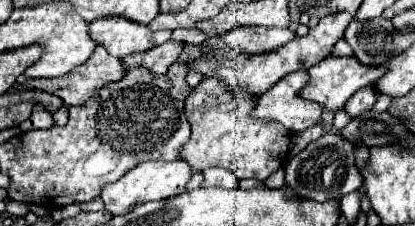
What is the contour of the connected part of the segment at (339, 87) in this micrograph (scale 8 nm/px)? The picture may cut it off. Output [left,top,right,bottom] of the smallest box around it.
[300,57,384,111]

